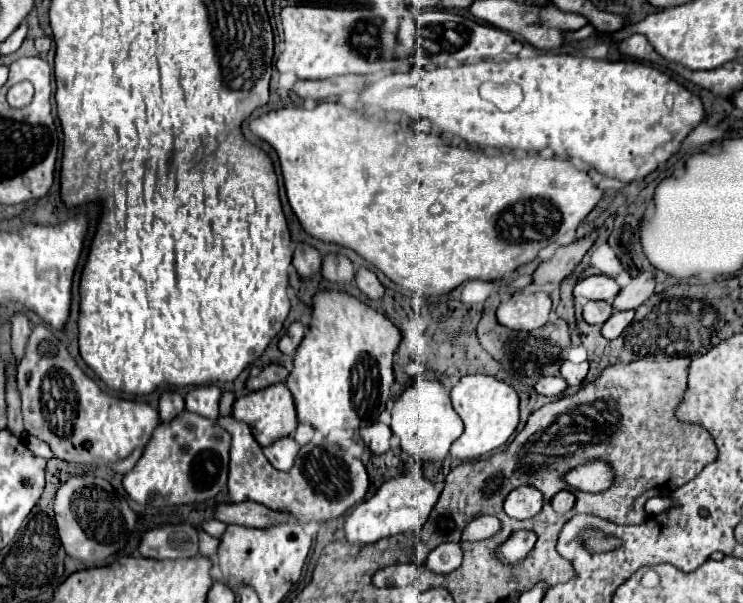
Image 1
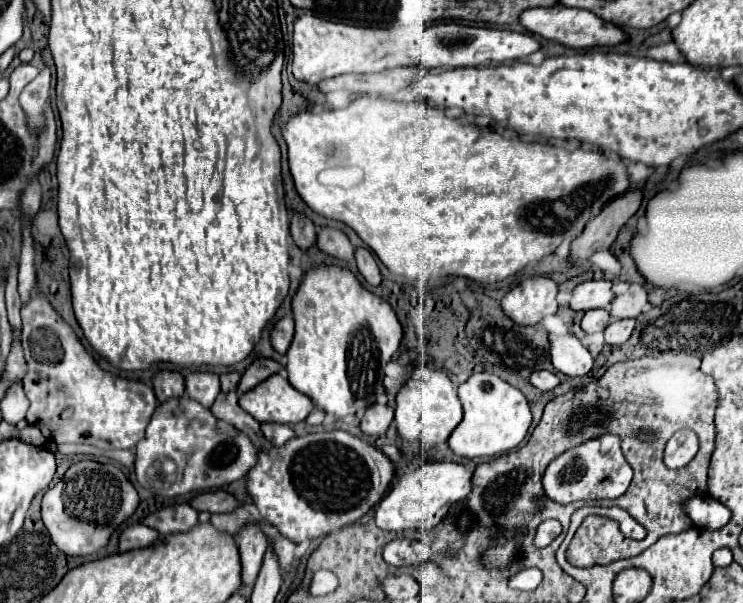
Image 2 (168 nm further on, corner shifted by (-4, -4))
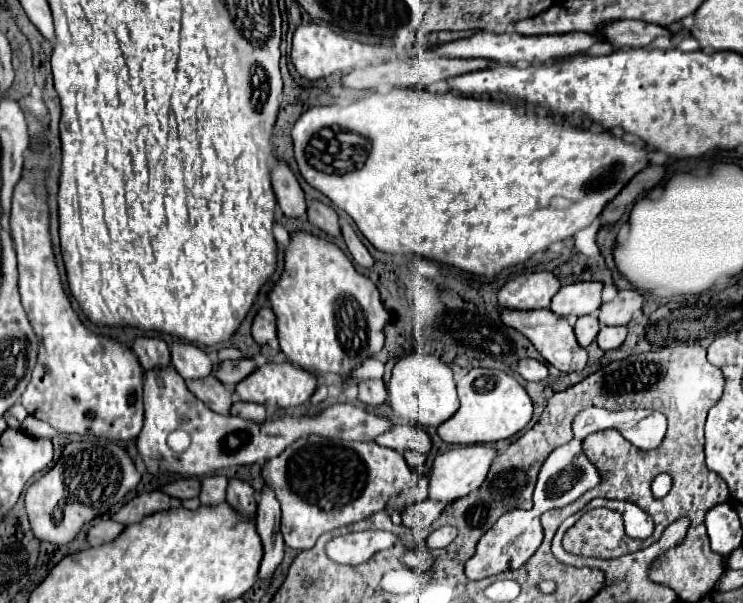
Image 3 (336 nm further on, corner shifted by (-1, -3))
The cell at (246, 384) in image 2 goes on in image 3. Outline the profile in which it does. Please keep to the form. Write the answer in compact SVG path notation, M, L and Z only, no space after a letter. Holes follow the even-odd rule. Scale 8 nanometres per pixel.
M241 358L239 362L233 360L233 362L223 362L217 370L217 378L225 384L225 386L235 386L239 384L241 380L245 380L249 374L253 374L253 370L257 368L255 360L251 358Z

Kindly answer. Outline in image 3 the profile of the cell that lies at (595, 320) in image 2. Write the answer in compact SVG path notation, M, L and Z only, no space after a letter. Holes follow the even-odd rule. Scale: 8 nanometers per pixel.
M587 314L587 316L581 316L575 324L575 336L577 336L577 342L587 348L599 334L601 326L599 326L599 318L597 314Z

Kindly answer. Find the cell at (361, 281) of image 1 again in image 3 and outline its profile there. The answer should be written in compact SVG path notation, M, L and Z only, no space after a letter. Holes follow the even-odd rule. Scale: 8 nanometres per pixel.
M349 224L343 226L343 240L345 240L345 244L347 244L353 260L359 266L363 266L363 268L371 268L373 266L373 258L371 258L369 250L365 248L365 244L359 240L359 236L355 234L355 230Z

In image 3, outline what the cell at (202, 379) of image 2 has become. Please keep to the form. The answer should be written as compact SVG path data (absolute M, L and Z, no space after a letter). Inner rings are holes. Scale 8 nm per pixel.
M173 342L173 346L171 346L171 362L173 362L173 368L185 380L207 378L213 372L211 358L203 350L199 350L193 344L187 344L187 342Z

